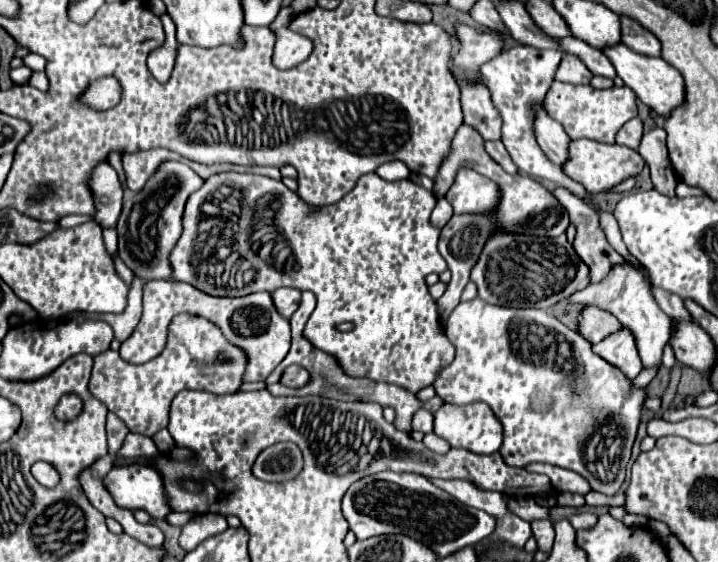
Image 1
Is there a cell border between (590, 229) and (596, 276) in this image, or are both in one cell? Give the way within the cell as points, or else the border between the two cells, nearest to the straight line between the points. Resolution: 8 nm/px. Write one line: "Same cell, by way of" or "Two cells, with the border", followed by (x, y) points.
Same cell, by way of (597, 273)

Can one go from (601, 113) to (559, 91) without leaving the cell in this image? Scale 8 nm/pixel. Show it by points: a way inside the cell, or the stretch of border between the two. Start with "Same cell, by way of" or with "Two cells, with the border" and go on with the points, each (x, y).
Same cell, by way of (597, 106)

